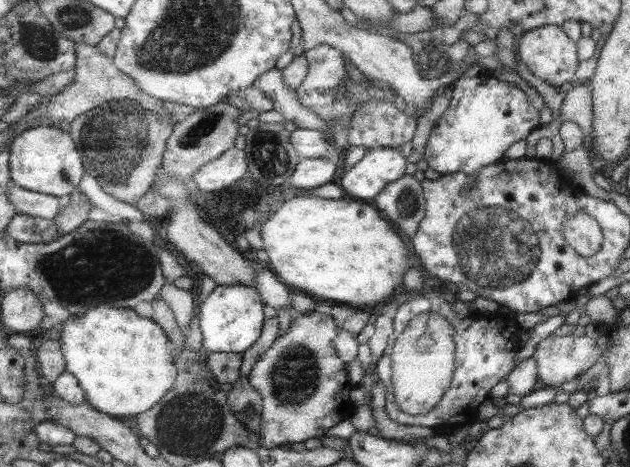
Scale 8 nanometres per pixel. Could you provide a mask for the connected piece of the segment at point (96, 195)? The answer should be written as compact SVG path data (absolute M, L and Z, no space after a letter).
M84 172L77 190L86 196L92 206L102 208L108 214L118 214L118 216L124 216L126 220L140 220L141 218L140 210L136 207L132 208L132 205L116 200L109 194L106 194L100 188L96 179L91 174L87 174L87 172Z

